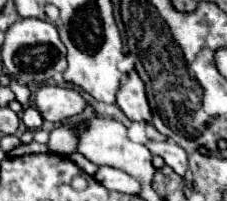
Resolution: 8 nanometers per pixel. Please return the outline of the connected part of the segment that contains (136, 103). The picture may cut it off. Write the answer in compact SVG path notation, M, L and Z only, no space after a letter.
M131 71L127 81L119 87L117 105L131 121L151 121L151 107L145 95L145 85L137 71Z

